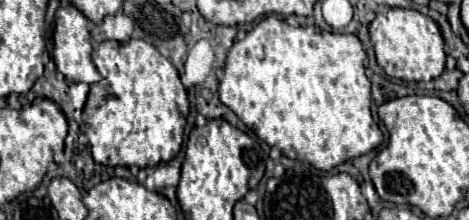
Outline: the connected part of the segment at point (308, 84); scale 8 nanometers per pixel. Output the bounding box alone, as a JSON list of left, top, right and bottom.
[219,16,383,170]

